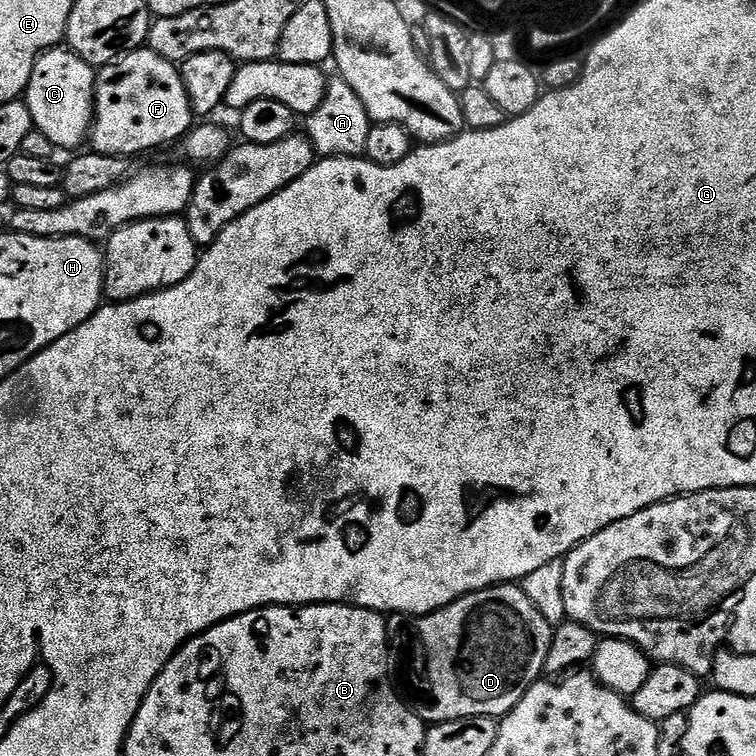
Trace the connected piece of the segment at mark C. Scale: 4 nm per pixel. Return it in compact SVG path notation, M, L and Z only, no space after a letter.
M67 46L52 48L49 52L42 53L34 62L34 70L30 74L28 89L24 91L22 99L30 110L33 129L46 134L46 138L50 138L53 149L76 148L72 150L80 150L85 147L92 130L96 111L96 73L97 69Z

